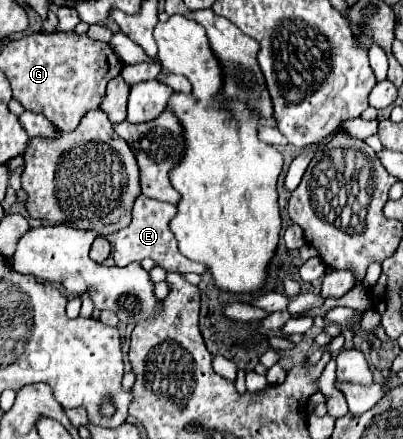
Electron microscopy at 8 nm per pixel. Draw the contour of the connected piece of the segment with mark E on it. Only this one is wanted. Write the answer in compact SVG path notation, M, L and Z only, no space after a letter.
M139 195L133 203L131 209L131 223L127 227L123 227L117 233L107 235L107 241L113 245L113 259L115 265L125 267L129 263L135 261L143 261L145 257L153 259L159 267L167 269L167 271L177 271L177 273L199 273L203 275L207 271L207 267L203 267L203 263L195 263L191 259L187 259L185 255L181 255L175 237L169 231L169 219L175 215L175 207L171 203L163 203L157 199L149 199L145 195Z

